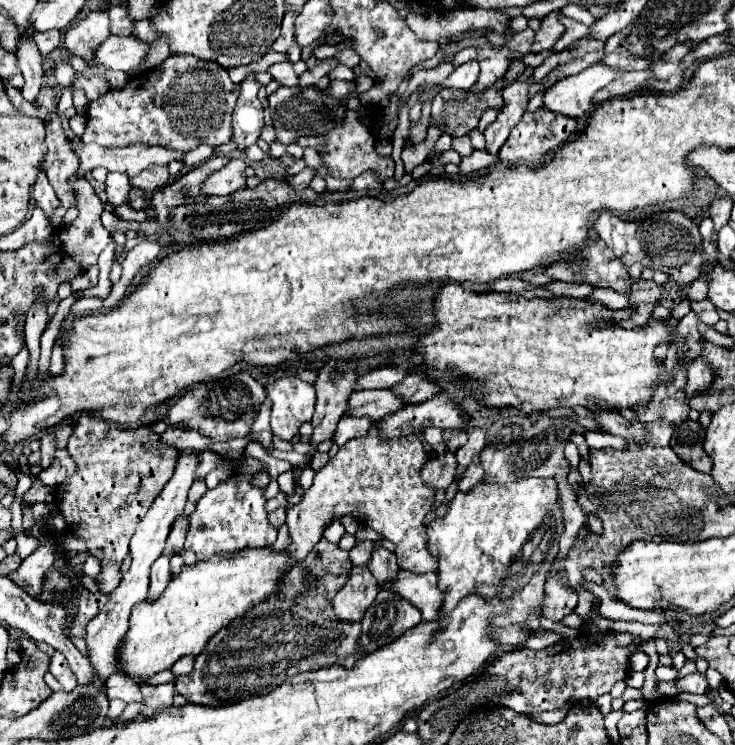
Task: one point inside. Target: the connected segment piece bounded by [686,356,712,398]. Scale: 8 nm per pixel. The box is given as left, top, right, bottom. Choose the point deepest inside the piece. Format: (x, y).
(699, 372)

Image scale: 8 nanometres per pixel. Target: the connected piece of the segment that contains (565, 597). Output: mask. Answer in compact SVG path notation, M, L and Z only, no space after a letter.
M556 572L546 580L544 592L546 592L544 608L542 608L544 618L552 622L562 622L568 614L574 612L578 604L578 594L560 584L560 572Z

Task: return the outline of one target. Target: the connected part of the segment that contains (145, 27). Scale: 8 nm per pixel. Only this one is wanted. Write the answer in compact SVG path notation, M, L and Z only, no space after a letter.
M148 19L137 21L134 26L134 36L136 38L147 38L153 41L157 38L158 33Z

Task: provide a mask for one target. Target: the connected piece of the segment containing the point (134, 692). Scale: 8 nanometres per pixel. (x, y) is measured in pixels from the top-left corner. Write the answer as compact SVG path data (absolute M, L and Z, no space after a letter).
M118 672L106 680L106 694L108 694L108 698L120 698L124 702L140 702L142 700L140 686Z

